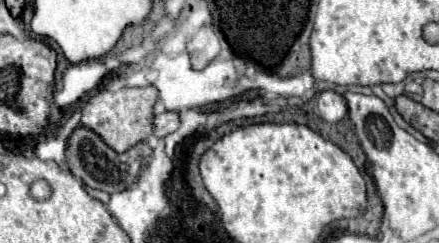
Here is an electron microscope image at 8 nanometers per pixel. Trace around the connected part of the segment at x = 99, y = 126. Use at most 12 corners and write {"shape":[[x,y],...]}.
{"shape":[[97,90],[79,124],[121,154],[151,136],[157,90]]}

